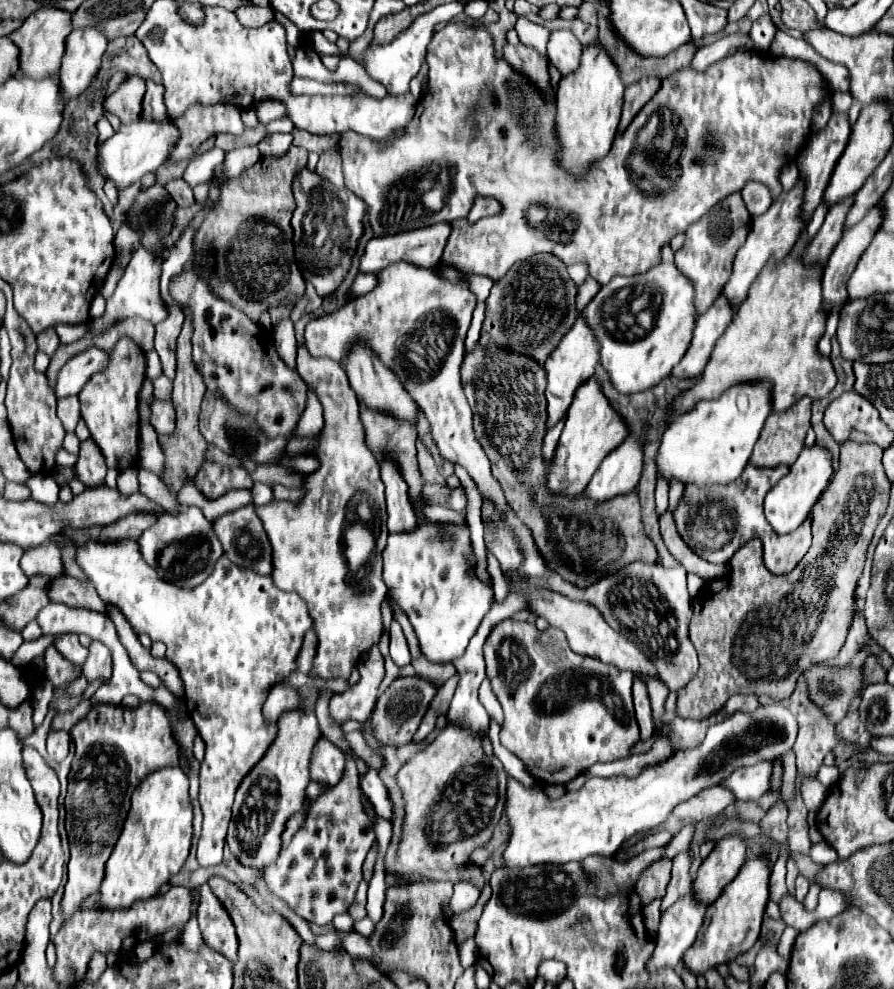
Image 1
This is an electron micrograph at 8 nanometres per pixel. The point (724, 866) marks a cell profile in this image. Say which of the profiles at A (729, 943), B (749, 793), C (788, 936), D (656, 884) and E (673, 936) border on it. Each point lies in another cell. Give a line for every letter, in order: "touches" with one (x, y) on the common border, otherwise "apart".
A: touches (728, 883)
B: apart
C: apart
D: apart
E: touches (699, 900)

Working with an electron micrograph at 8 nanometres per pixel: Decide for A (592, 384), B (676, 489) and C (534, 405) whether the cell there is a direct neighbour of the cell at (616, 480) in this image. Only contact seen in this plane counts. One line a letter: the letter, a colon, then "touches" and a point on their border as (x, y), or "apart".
A: touches (603, 459)
B: apart
C: touches (606, 499)

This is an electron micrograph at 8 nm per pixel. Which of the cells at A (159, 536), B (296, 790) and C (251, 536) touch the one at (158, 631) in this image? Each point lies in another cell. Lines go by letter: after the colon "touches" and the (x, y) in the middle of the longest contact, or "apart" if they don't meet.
A: touches (170, 581)
B: touches (268, 749)
C: touches (245, 568)

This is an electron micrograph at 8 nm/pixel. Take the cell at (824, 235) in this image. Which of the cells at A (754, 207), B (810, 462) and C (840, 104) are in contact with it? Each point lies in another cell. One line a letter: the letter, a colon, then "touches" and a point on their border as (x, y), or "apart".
A: apart
B: apart
C: apart

